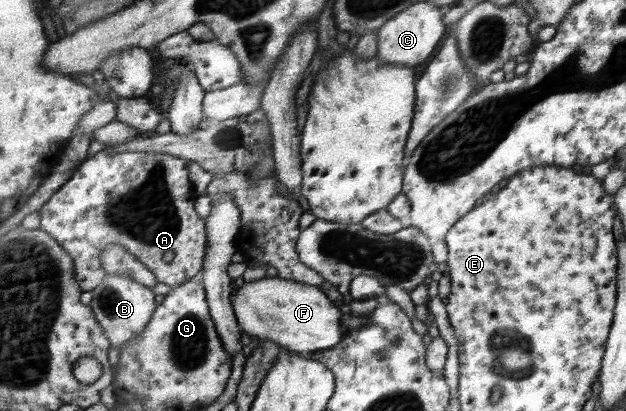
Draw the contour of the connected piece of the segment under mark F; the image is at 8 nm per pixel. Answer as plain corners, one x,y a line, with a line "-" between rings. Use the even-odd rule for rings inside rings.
271,273
255,282
244,282
241,287
234,289
230,299
236,321
243,333
275,342
287,351
308,355
312,351
321,351
335,347
343,340
343,332
341,332
341,324
339,324
341,312
333,306
333,302
319,290
319,287
294,280
282,279

